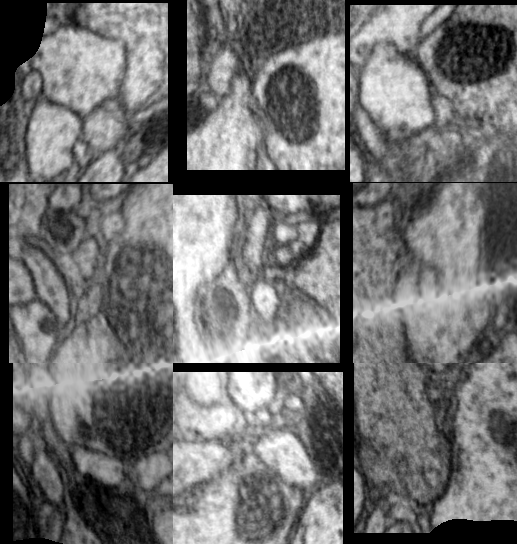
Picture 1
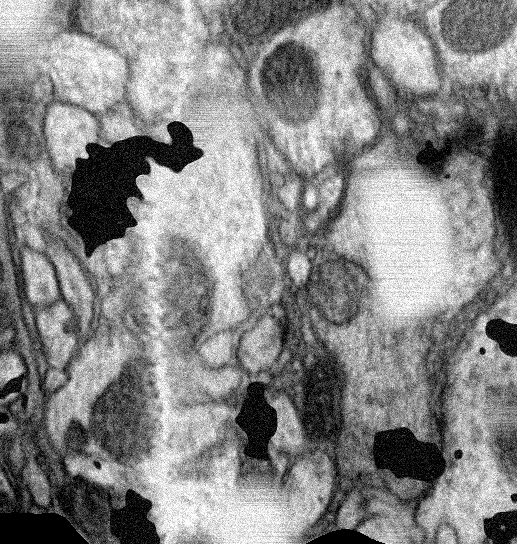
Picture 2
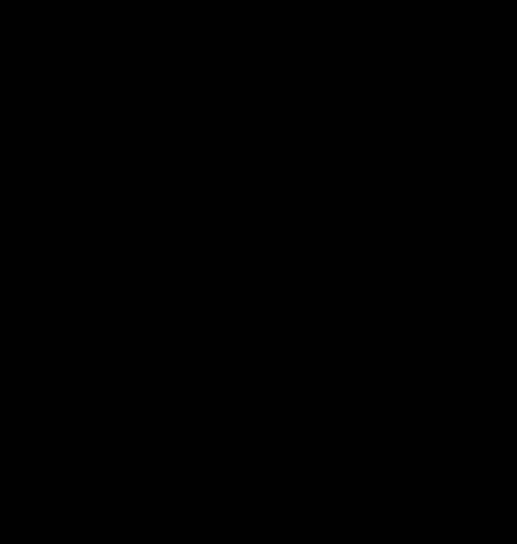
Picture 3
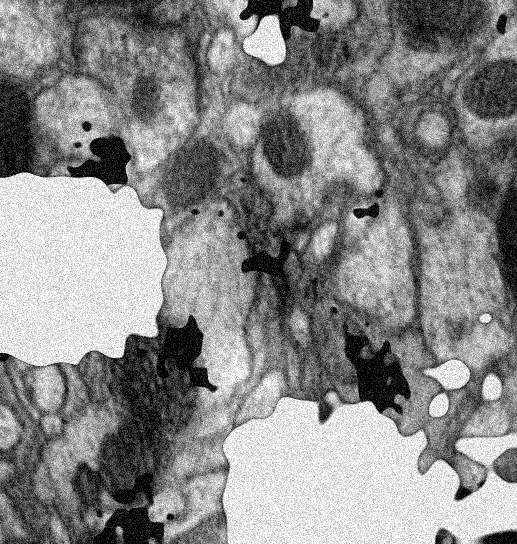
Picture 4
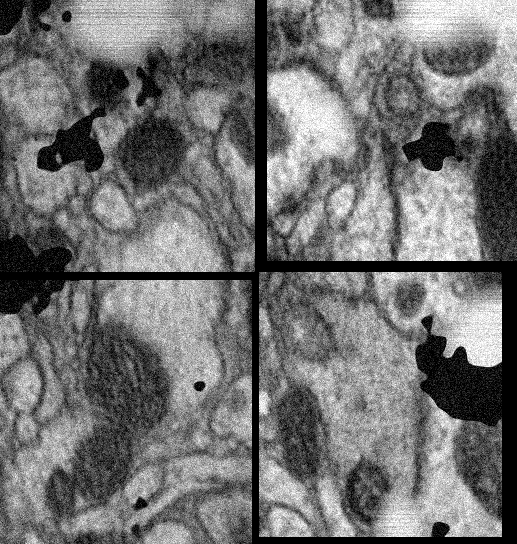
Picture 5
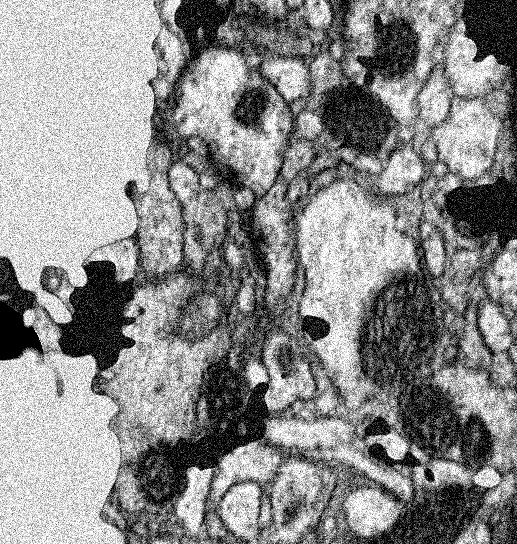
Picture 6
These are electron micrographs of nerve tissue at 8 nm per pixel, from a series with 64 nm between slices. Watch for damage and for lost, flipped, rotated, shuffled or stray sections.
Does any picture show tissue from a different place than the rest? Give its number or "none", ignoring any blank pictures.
none

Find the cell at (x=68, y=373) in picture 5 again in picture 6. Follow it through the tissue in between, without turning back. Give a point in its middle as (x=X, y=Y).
(x=457, y=329)

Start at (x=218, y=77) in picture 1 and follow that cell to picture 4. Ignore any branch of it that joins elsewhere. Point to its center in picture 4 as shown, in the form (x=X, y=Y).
(x=242, y=124)

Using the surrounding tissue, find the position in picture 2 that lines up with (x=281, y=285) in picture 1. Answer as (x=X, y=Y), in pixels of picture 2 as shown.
(x=313, y=251)

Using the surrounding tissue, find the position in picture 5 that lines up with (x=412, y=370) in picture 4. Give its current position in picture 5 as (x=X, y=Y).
(x=367, y=339)

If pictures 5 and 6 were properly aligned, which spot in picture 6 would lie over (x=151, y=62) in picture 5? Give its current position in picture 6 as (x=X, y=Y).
(x=344, y=31)

